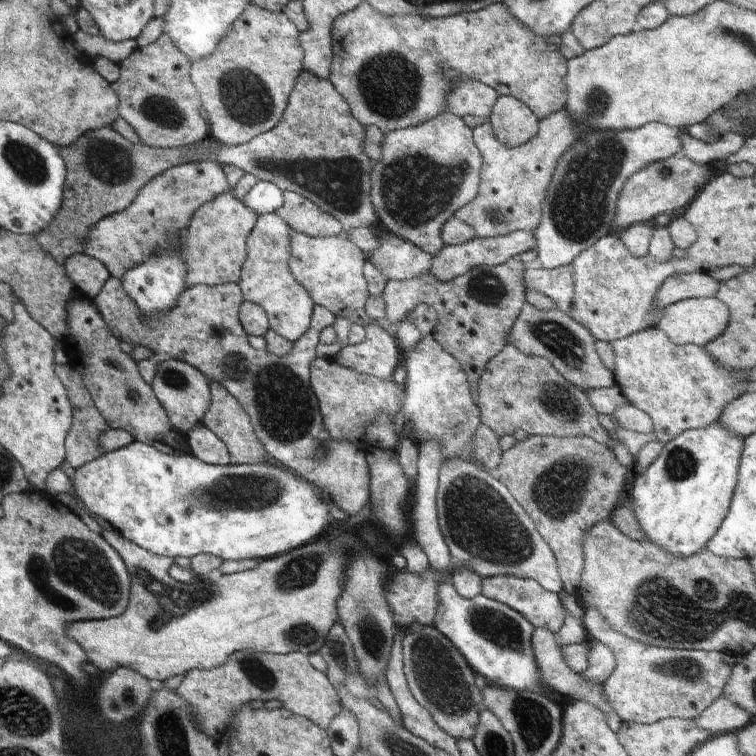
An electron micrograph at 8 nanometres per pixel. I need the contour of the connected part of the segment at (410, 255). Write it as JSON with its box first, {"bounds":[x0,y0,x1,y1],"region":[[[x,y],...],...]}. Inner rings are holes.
{"bounds":[368,228,431,281],"region":[[[378,228],[380,246],[368,257],[388,280],[405,281],[428,273],[431,254],[424,252],[415,244]]]}

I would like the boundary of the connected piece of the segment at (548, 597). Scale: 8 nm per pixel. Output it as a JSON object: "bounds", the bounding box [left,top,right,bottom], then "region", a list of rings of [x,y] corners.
{"bounds":[481,575,566,635],"region":[[[496,575],[483,578],[481,585],[484,596],[500,601],[518,611],[536,629],[548,629],[556,635],[564,622],[566,610],[559,594],[542,588],[534,579],[523,579],[514,575]]]}

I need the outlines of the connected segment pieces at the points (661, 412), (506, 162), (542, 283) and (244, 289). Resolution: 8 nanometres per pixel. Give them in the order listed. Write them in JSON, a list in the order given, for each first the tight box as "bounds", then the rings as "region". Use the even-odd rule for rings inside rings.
[{"bounds":[610,326,750,443],"region":[[[656,326],[632,333],[623,339],[610,341],[615,352],[616,377],[619,389],[630,399],[632,405],[644,411],[653,420],[653,428],[658,441],[667,443],[690,429],[701,429],[716,424],[719,416],[730,401],[742,395],[750,384],[748,371],[727,369],[719,365],[704,347],[698,345],[674,344],[668,335]]]},{"bounds":[454,109,579,237],"region":[[[566,109],[539,119],[539,129],[527,143],[507,147],[494,136],[486,120],[473,129],[474,144],[483,158],[481,181],[476,198],[459,208],[454,217],[470,225],[478,237],[506,236],[514,231],[533,231],[541,221],[546,196],[558,159],[577,139],[579,128]]]},{"bounds":[523,265,573,314],"region":[[[562,265],[553,269],[526,269],[523,285],[530,291],[541,292],[556,303],[558,309],[569,314],[573,305],[573,266]]]},{"bounds":[238,213,314,343],"region":[[[276,213],[260,215],[246,240],[246,257],[238,282],[243,299],[264,309],[270,329],[295,343],[311,325],[314,301],[290,272],[291,228]]]}]

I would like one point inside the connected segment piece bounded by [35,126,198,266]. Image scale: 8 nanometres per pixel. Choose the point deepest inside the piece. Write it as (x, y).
(105, 171)

